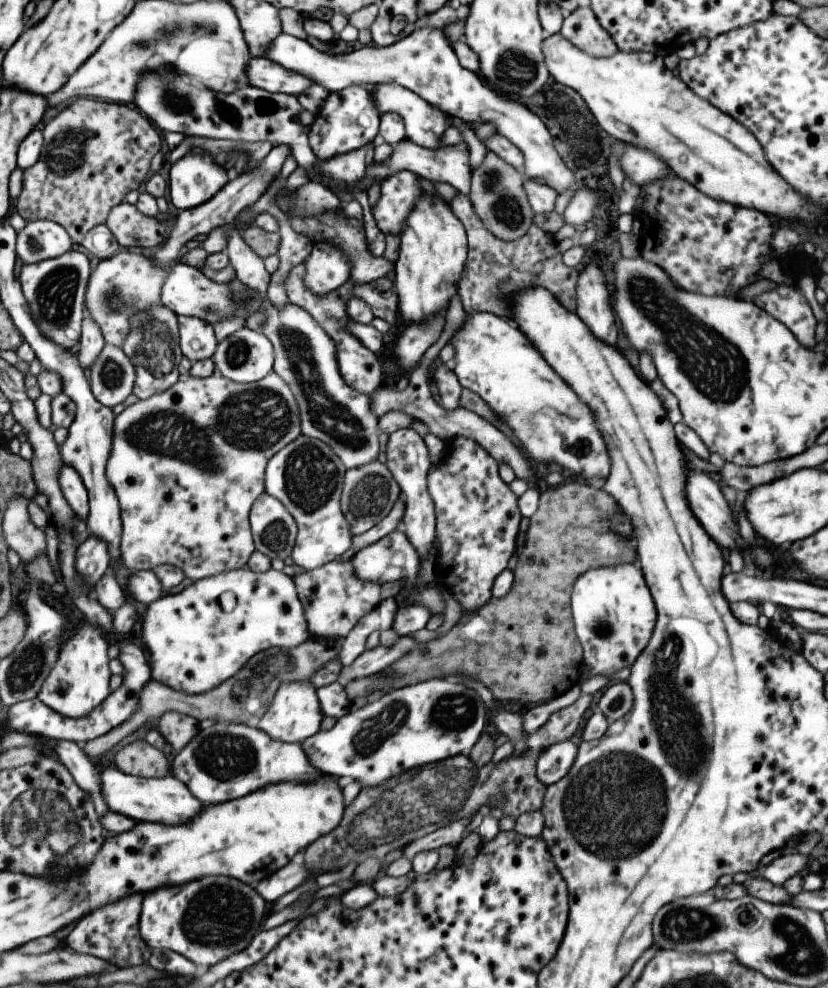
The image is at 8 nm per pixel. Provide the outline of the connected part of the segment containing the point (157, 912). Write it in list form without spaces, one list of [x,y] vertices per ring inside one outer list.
[[[207,876],[183,886],[161,886],[143,895],[138,922],[138,933],[151,949],[169,949],[193,962],[198,967],[210,967],[224,958],[247,948],[251,939],[262,931],[268,904],[247,884],[233,878]]]

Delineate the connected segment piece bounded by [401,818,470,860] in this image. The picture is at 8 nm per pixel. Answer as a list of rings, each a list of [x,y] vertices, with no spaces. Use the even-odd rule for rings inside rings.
[[[461,818],[461,820],[455,820],[443,828],[438,828],[421,838],[417,838],[403,848],[401,857],[411,860],[419,852],[437,851],[437,848],[448,844],[455,846],[461,840],[463,830],[467,828],[469,822],[470,818]]]

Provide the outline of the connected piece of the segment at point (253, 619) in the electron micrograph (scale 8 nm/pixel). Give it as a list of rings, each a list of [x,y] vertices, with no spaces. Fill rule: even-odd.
[[[246,566],[197,579],[185,589],[166,592],[163,598],[145,606],[138,627],[137,634],[147,652],[151,679],[186,695],[204,694],[213,690],[262,650],[271,647],[293,648],[309,636],[292,578],[274,569],[254,573]],[[223,592],[231,592],[235,597],[235,607],[230,612],[223,612],[218,605],[217,598]]]

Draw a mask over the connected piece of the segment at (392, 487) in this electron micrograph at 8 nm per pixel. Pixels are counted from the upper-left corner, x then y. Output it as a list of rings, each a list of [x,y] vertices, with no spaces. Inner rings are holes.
[[[371,460],[369,464],[357,468],[346,469],[340,496],[340,509],[348,524],[349,534],[360,535],[373,528],[379,520],[383,520],[389,514],[399,494],[399,486],[391,476],[391,472],[387,470],[385,464],[377,460]]]

